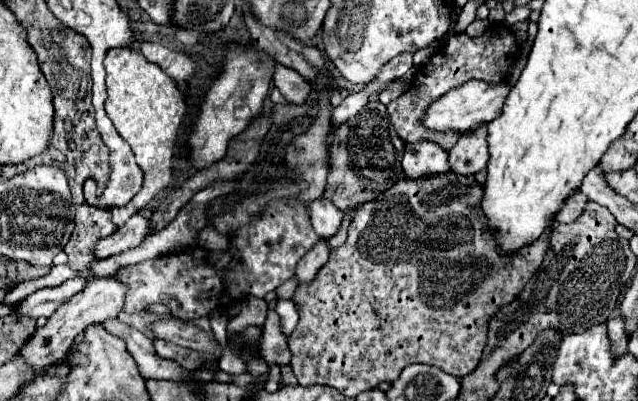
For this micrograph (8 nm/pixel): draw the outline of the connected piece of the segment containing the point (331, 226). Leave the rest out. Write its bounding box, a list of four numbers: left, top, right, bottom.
[309,198,345,240]

